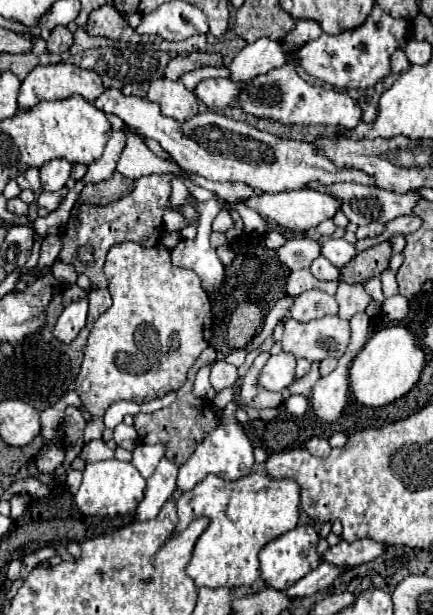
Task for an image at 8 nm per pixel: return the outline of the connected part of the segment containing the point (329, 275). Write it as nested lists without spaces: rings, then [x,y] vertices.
[[[322,255],[312,263],[310,271],[320,281],[338,281],[340,279],[340,271],[336,267],[332,267],[332,263],[328,263],[328,259],[324,259]]]

